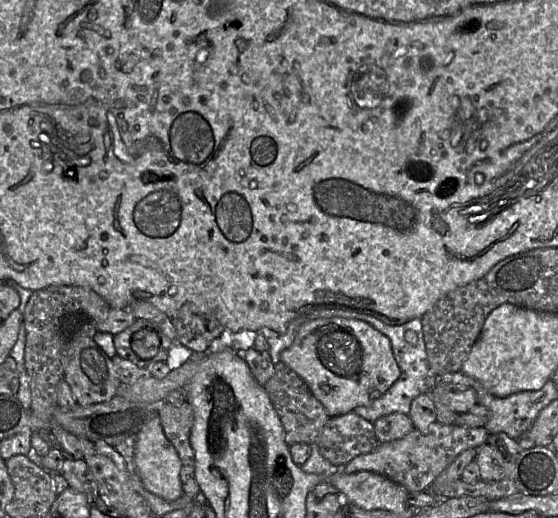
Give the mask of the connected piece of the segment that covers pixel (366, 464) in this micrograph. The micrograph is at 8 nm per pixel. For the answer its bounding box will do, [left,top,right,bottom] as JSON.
[341,422,489,492]

